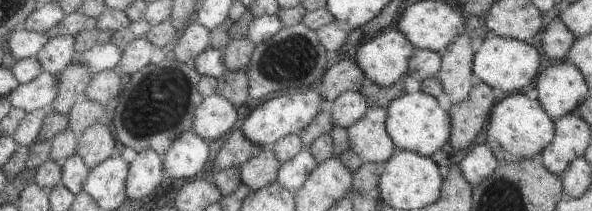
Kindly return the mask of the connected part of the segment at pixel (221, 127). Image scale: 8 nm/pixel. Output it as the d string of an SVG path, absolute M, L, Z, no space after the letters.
M216 93L205 96L194 109L190 131L212 142L232 130L236 108Z

